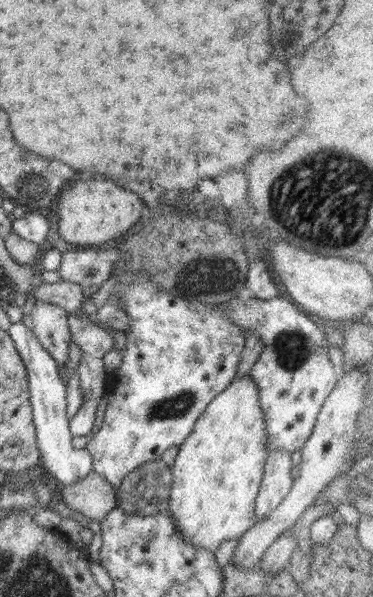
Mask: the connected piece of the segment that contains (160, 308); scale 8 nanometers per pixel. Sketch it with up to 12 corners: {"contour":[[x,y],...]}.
{"contour":[[123,269],[90,292],[130,319],[107,373],[93,471],[129,472],[187,439],[235,380],[224,304]]}

